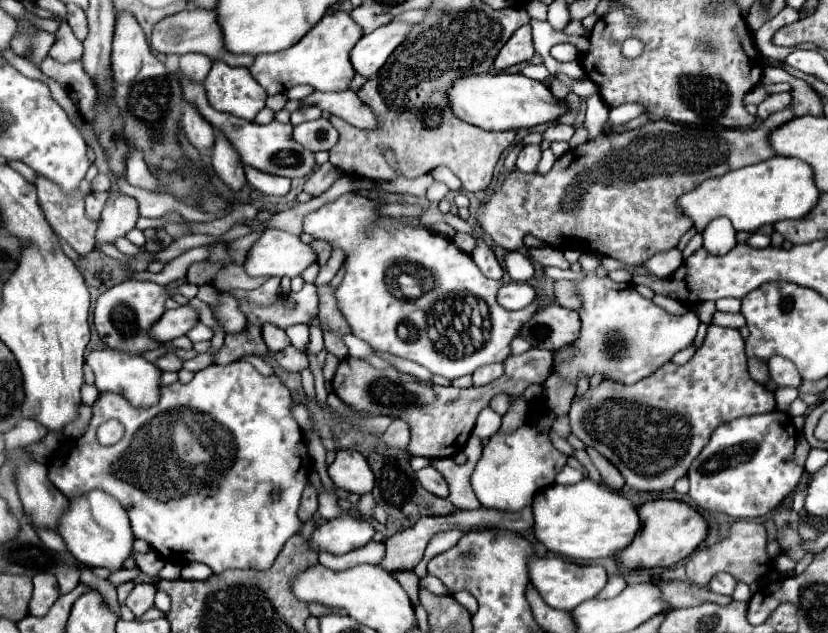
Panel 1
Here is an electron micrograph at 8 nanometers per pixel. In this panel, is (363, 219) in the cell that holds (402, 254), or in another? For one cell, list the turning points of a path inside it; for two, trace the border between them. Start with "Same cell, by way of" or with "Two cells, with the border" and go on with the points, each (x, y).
Same cell, by way of (382, 239)

